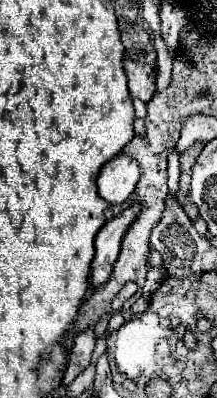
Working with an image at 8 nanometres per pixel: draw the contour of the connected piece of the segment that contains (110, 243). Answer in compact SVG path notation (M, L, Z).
M130 204L122 214L108 220L104 228L96 234L96 242L94 242L96 254L90 264L90 278L88 278L92 290L98 290L102 288L102 284L108 282L116 256L120 252L122 232L126 232L126 228L130 226L130 220L134 220L134 212L138 212L138 204Z

